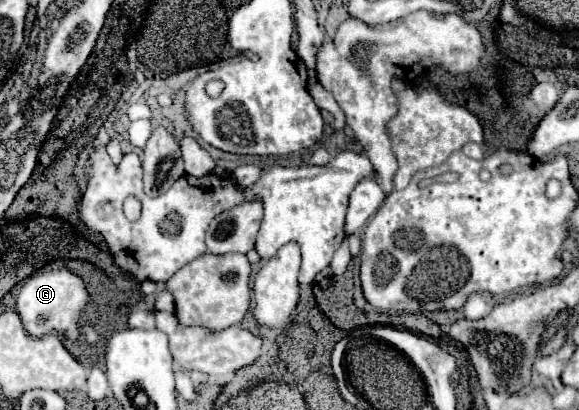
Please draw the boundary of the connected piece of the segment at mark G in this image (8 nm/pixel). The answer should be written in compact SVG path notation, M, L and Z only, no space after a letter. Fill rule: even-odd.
M66 268L52 271L36 271L22 283L22 289L16 299L16 311L22 319L24 329L30 337L44 337L50 333L64 335L68 339L78 339L78 321L82 317L82 311L88 303L88 289L80 275L68 271Z

